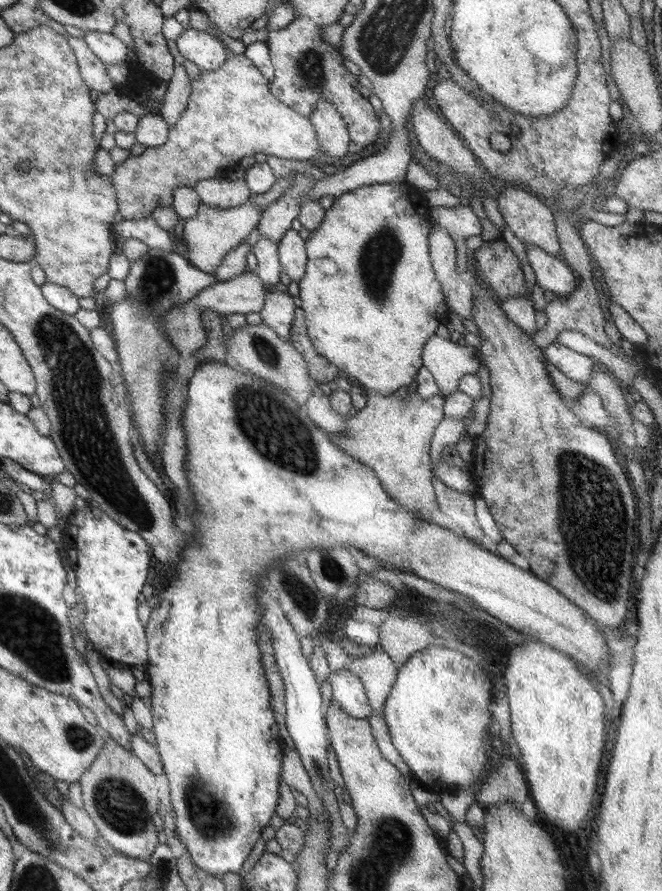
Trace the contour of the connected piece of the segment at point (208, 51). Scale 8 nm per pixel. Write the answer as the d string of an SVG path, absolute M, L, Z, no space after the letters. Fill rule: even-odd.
M183 29L175 39L181 56L195 64L200 71L217 70L225 62L225 48L206 31Z

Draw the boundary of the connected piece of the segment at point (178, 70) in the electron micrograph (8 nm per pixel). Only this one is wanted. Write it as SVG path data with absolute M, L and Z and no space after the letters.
M182 65L174 66L173 74L167 81L167 89L160 102L160 115L167 123L167 126L173 126L177 122L181 112L185 110L190 95L190 78L184 71Z

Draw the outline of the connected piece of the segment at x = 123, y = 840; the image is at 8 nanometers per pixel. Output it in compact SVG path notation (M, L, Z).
M105 738L101 750L84 774L81 774L78 783L82 794L82 809L91 817L98 834L109 846L118 853L137 859L147 860L147 857L158 846L156 829L151 822L151 816L157 808L162 807L157 796L158 787L155 778L149 770L129 750L119 752L122 746L113 740Z

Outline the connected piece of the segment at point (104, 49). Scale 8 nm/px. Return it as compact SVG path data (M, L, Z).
M95 31L85 32L82 39L103 64L123 64L128 55L125 43L119 41L111 33L98 33Z

